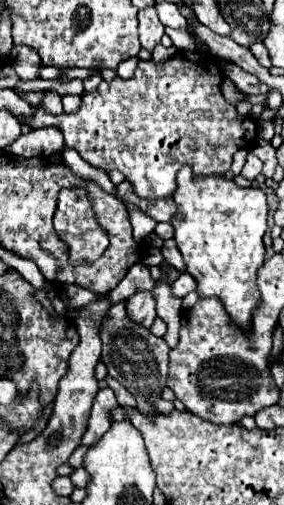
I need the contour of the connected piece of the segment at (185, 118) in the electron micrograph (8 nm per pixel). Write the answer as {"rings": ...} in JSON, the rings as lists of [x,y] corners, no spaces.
{"rings":[[[177,51],[165,63],[139,61],[135,75],[131,79],[115,77],[113,81],[101,81],[95,91],[85,91],[81,97],[81,107],[75,113],[51,115],[37,105],[37,111],[25,123],[31,129],[57,127],[63,133],[65,145],[73,147],[89,165],[113,171],[119,169],[125,179],[133,183],[133,189],[143,199],[167,199],[175,191],[175,173],[183,165],[191,165],[197,175],[225,173],[231,169],[233,155],[239,149],[247,149],[257,139],[257,119],[251,117],[251,141],[249,141],[249,121],[235,111],[221,93],[223,71],[221,63],[209,51]]]}

